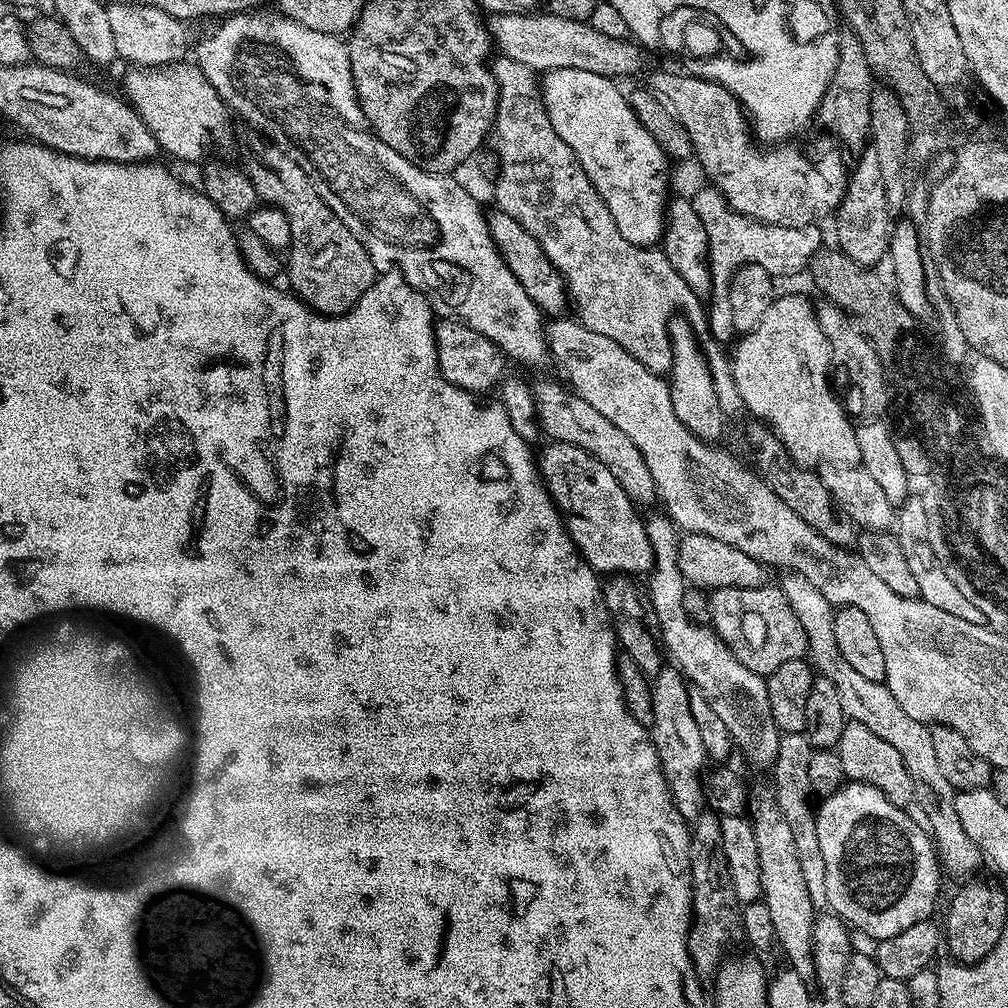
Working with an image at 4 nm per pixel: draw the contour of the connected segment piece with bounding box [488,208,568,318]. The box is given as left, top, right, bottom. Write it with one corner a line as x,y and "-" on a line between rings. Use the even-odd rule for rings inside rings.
499,208
489,213
488,228
491,230
496,248
510,266
511,273
518,278
518,282
521,282
523,290
530,295
531,300
549,317
556,318
563,315
565,306
568,306
566,285
560,272
546,258
545,251
542,250
538,240
520,223
514,221
510,214
506,214

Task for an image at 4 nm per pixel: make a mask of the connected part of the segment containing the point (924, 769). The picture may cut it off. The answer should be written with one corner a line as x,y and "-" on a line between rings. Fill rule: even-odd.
784,574
781,577
778,587
789,600
808,639
807,655
818,669
819,675
830,678
830,682
834,682
834,686
838,689
838,698
842,698
845,717
854,722
862,722
862,726
870,726
870,730
874,730
878,738
890,742
890,746
894,746
894,750
902,754
902,762
906,762
906,771
910,773
910,782
914,782
915,803
920,804
919,815
935,843
943,871
947,875
949,872
950,875
957,876
957,881
960,882
975,877
979,873
976,871
982,868
982,857
978,846
974,846
966,830
962,830
962,822
954,811
957,789
952,788
950,782
946,782
941,768
938,767
936,751
930,739
931,727
910,718
910,714
906,714
906,710
898,706
898,698
890,694
887,684
858,674
858,670
854,670
854,666
850,666
850,662
842,658
838,650
838,642
834,642
832,625
836,617
834,605
826,598
822,598
822,594
814,590
814,586
806,582
806,578
795,574

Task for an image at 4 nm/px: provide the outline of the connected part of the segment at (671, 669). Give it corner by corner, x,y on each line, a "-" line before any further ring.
665,666
661,668
659,674
655,676
650,684
650,735
654,746
658,750
662,774
668,783
668,789
672,795
674,806
685,822
696,820
698,814
705,811
706,808
706,797
702,787
706,757
704,747
702,746
700,731
696,723
694,723
694,714
690,714
689,687
690,685
688,681
685,680
683,672
675,666

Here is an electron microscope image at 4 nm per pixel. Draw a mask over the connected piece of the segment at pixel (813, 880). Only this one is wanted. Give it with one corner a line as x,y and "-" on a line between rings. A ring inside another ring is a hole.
804,732
783,733
780,737
780,745
778,746
778,758
770,769
770,775
772,775
773,781
771,780
771,783
774,785
776,801
782,810
782,818
786,818
790,831
794,833
794,846
798,850
798,862
802,865
802,878
806,882
806,890
810,894
812,905
817,910
824,910
828,908
828,899
826,898
826,866
822,863
822,850
818,847
818,826
816,825
814,793
810,786
810,778
806,774
806,769
810,766
810,754
813,751
813,746

